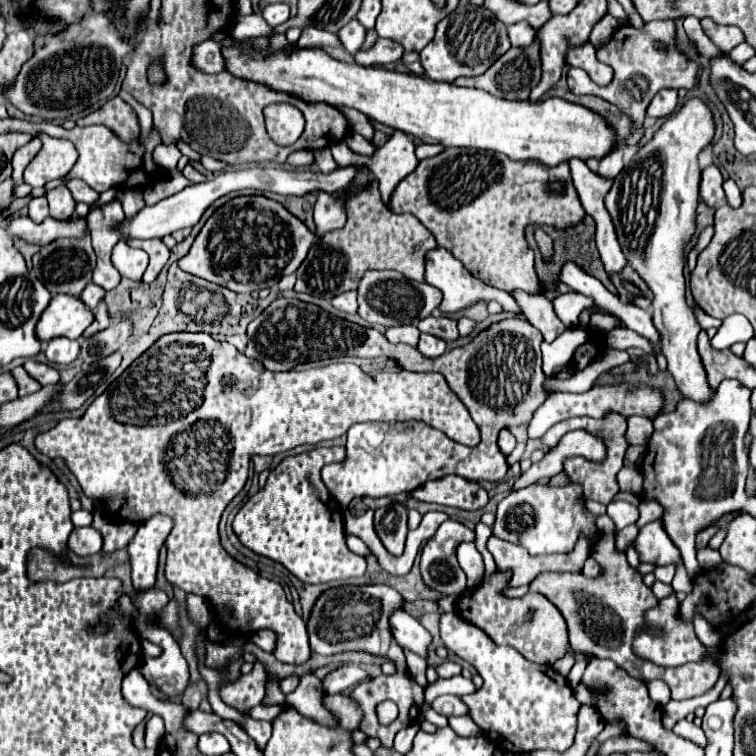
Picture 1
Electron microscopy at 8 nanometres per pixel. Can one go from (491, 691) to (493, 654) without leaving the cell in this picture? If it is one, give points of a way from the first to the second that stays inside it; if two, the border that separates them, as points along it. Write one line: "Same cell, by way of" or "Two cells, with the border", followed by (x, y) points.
Same cell, by way of (497, 675)

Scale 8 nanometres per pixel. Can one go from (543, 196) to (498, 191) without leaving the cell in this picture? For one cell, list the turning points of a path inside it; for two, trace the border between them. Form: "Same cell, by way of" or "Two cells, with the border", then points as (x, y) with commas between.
Same cell, by way of (504, 203)

